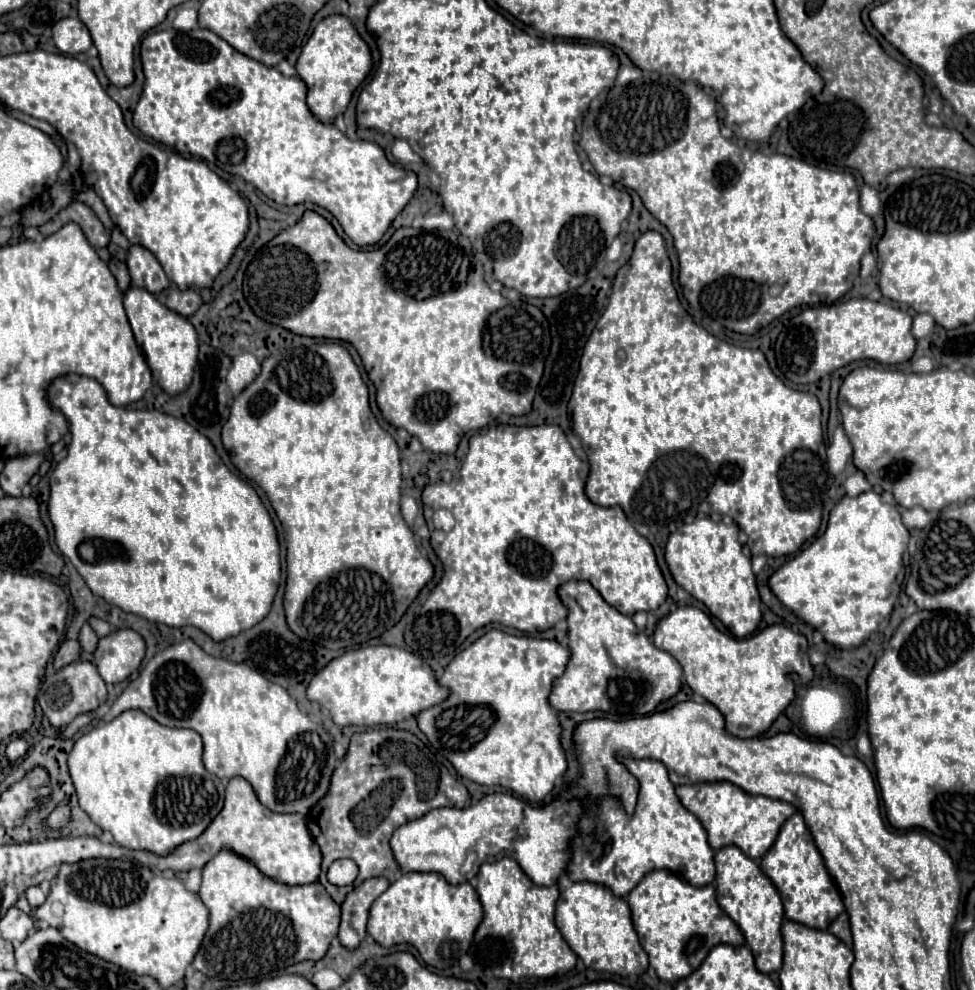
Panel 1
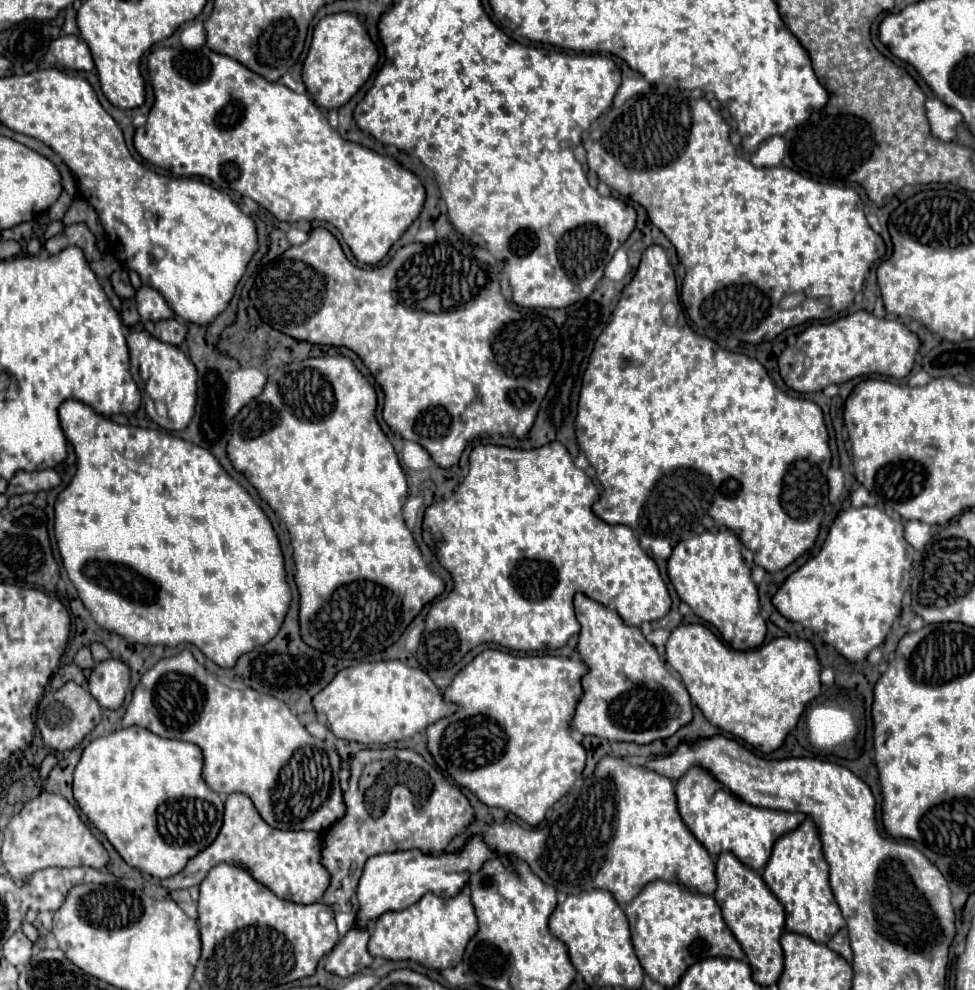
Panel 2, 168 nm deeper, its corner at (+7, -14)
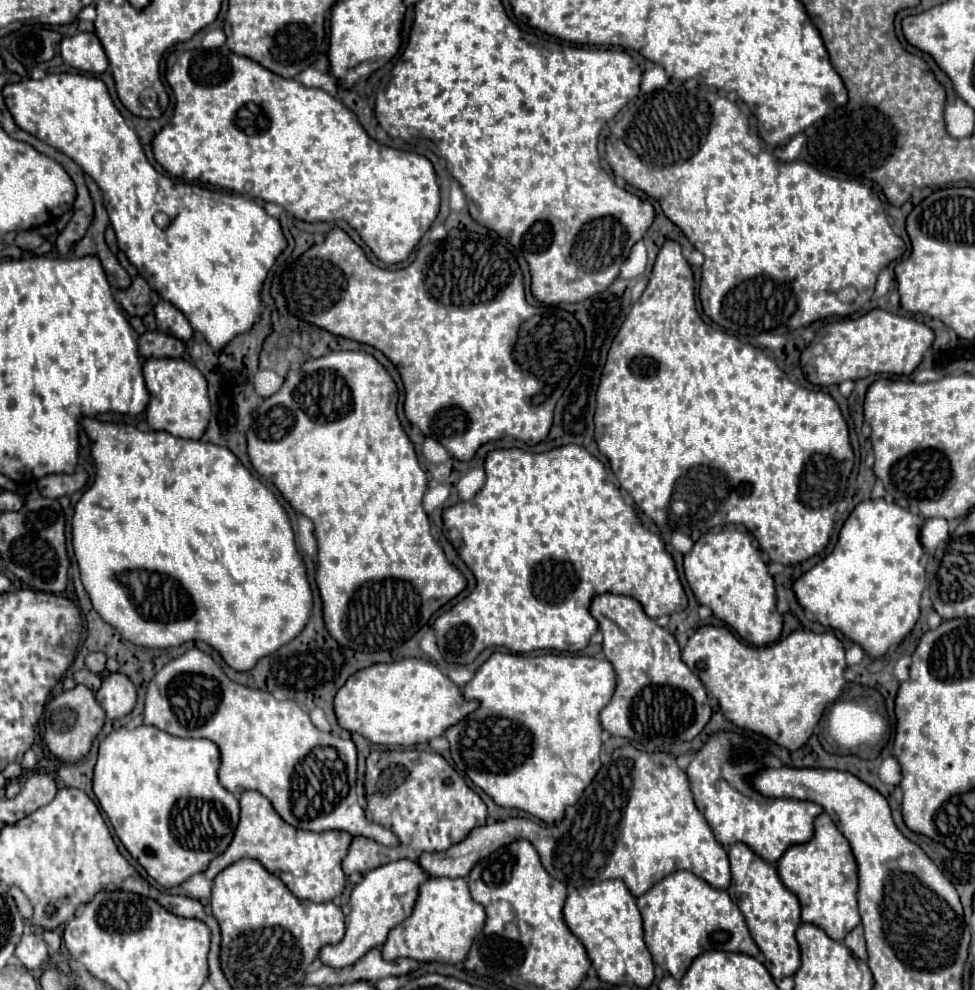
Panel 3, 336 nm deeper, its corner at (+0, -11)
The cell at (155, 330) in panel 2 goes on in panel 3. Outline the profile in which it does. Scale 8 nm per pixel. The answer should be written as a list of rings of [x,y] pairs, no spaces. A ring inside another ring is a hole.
[[[146,331],[138,339],[142,357],[182,357],[186,345],[184,341],[162,333],[162,331]]]

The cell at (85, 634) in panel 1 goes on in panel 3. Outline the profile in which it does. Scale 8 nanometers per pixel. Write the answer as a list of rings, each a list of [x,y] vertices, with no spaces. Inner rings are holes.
[[[90,653],[86,657],[86,669],[92,673],[104,673],[106,669],[106,655],[104,653]]]

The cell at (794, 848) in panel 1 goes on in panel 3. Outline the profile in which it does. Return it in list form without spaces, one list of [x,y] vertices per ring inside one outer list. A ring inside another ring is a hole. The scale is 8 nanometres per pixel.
[[[822,813],[814,819],[814,837],[806,843],[792,845],[776,865],[782,883],[798,897],[802,909],[802,921],[818,925],[824,933],[836,941],[842,941],[858,923],[856,903],[856,861],[850,845],[832,819]]]

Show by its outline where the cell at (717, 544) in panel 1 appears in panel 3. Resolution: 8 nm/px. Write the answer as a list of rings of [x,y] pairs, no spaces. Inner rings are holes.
[[[720,531],[720,533],[706,533],[702,535],[692,551],[684,555],[684,575],[688,579],[688,585],[700,605],[706,605],[712,609],[712,613],[728,623],[746,643],[750,645],[770,645],[778,641],[782,633],[782,615],[776,611],[776,593],[774,593],[774,581],[768,575],[768,567],[762,561],[760,553],[752,547],[750,535],[742,531]]]

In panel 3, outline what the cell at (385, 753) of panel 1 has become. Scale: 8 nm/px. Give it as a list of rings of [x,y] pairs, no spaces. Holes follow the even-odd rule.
[[[416,749],[372,751],[366,759],[366,817],[386,829],[392,829],[400,839],[400,847],[390,849],[368,837],[362,837],[362,835],[354,837],[348,847],[348,855],[342,861],[344,873],[348,877],[354,871],[364,873],[364,871],[380,867],[384,863],[396,861],[396,859],[414,859],[416,861],[424,851],[446,851],[450,845],[462,841],[470,833],[470,829],[486,823],[486,805],[464,783],[464,779],[448,765],[448,761],[446,761],[446,773],[444,773],[444,757],[438,753],[416,751]]]

